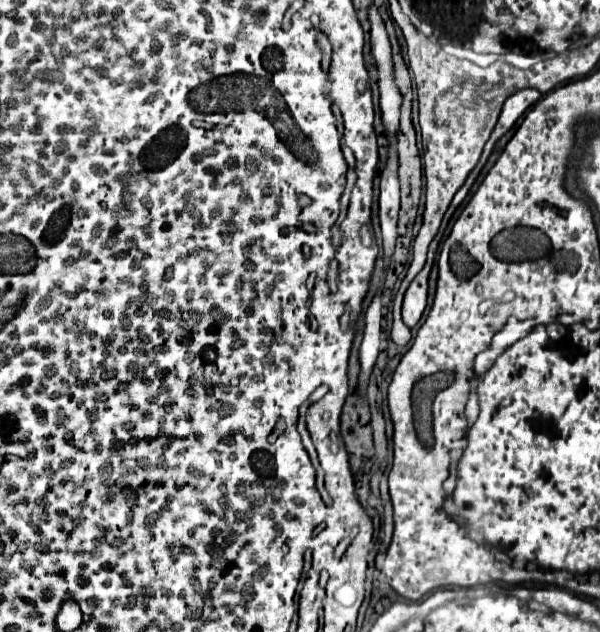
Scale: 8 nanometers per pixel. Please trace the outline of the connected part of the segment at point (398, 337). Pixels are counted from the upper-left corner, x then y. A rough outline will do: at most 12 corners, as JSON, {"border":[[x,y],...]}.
{"border":[[401,314],[393,316],[391,340],[399,346],[411,340],[411,330],[403,326]]}

